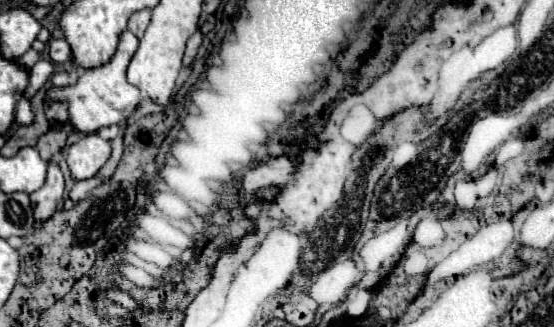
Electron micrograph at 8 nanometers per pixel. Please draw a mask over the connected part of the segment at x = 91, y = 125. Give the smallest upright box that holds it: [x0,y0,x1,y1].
[45,30,141,134]

